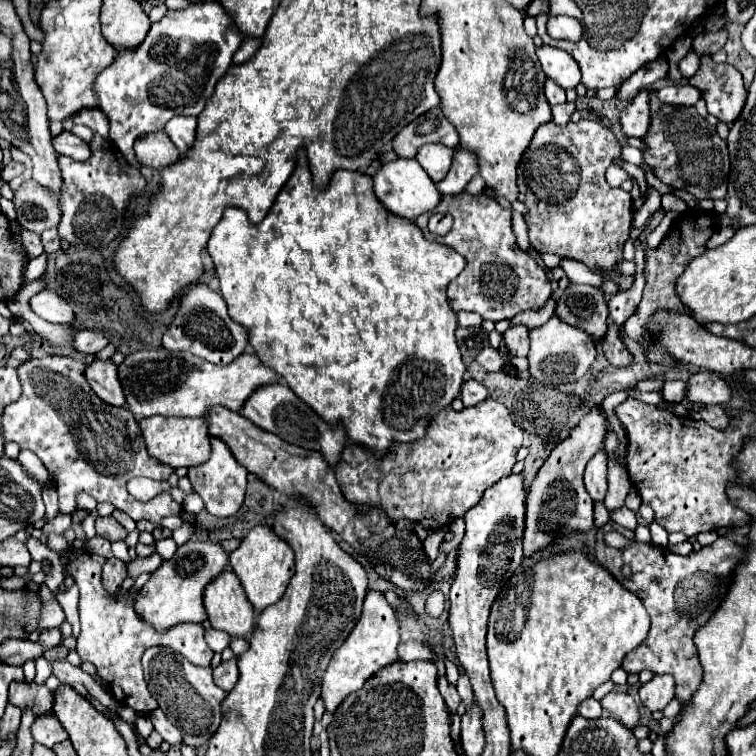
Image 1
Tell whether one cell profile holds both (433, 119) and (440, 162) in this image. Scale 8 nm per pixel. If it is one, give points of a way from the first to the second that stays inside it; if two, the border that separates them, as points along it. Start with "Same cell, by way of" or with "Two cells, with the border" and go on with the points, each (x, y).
Two cells, with the border (416, 159), (418, 152), (422, 149), (422, 146), (430, 145), (431, 143), (434, 143), (435, 145), (444, 145), (448, 148), (454, 149)

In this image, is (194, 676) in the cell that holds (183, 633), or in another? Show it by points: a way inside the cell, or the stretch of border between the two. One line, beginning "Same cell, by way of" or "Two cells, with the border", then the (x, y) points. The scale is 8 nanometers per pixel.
Two cells, with the border (159, 707), (147, 685), (141, 663), (144, 652), (148, 648), (154, 646), (169, 648), (171, 651), (180, 653), (188, 662), (196, 666), (210, 666)

